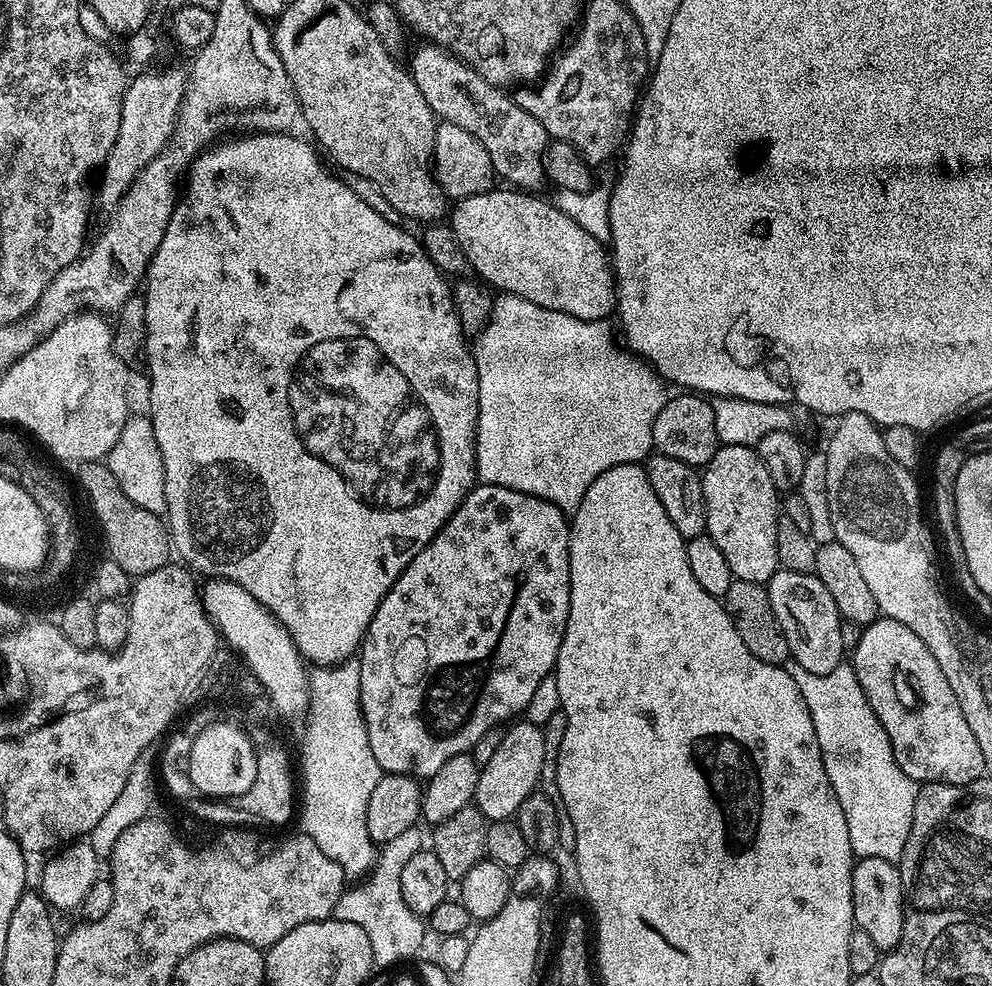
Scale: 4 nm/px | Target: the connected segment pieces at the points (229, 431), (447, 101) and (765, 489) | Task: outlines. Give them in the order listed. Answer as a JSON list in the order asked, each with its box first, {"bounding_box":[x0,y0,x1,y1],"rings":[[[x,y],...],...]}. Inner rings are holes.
[{"bounding_box":[142,132,478,666],"rings":[[[252,132],[241,135],[244,136],[241,140],[225,139],[201,152],[193,160],[191,168],[188,169],[186,173],[188,193],[185,196],[183,193],[182,198],[177,199],[176,209],[166,226],[166,234],[162,234],[162,242],[158,242],[158,250],[148,264],[146,283],[142,288],[146,306],[145,330],[147,332],[142,356],[144,360],[148,359],[148,409],[146,412],[154,426],[154,438],[158,438],[158,450],[162,450],[162,462],[166,474],[166,502],[168,503],[166,527],[170,533],[171,547],[175,551],[176,548],[180,551],[181,557],[179,556],[179,559],[189,569],[195,570],[197,573],[205,572],[203,574],[205,577],[236,582],[238,586],[242,586],[242,590],[250,590],[250,594],[254,594],[254,598],[258,598],[258,602],[262,602],[262,606],[266,606],[266,610],[270,610],[274,614],[274,618],[278,618],[278,622],[290,634],[290,638],[295,642],[297,650],[305,661],[311,662],[313,660],[311,663],[316,666],[331,666],[340,664],[343,660],[351,660],[359,653],[370,622],[374,618],[382,598],[390,590],[390,586],[394,586],[394,582],[398,582],[402,570],[406,570],[406,566],[410,566],[413,558],[433,540],[438,534],[438,530],[442,530],[442,526],[452,517],[454,510],[458,510],[458,506],[468,497],[474,487],[468,480],[376,480],[376,476],[382,468],[382,462],[390,462],[386,458],[388,446],[386,446],[386,434],[384,434],[384,432],[388,432],[388,428],[386,428],[388,426],[388,412],[400,402],[400,398],[404,394],[406,380],[410,386],[410,396],[414,396],[414,394],[478,394],[478,370],[476,368],[418,368],[418,366],[412,366],[410,358],[416,358],[428,350],[466,350],[469,348],[466,343],[466,335],[460,329],[455,306],[452,305],[452,289],[449,281],[445,279],[440,269],[434,266],[434,262],[430,262],[430,258],[424,253],[423,243],[417,237],[415,240],[406,229],[399,228],[399,223],[382,218],[382,214],[378,214],[378,210],[374,210],[374,206],[366,206],[366,202],[362,202],[362,198],[358,194],[354,194],[354,190],[350,190],[350,186],[346,186],[339,175],[331,176],[324,169],[325,161],[323,159],[320,161],[316,157],[317,149],[307,139],[305,139],[306,141],[299,140],[298,137],[292,135],[283,132]],[[308,464],[312,466],[316,476],[320,476],[324,480],[304,480]],[[350,522],[362,532],[362,614],[358,614],[358,620],[356,620],[356,566],[354,566]]]},{"bounding_box":[410,42,550,190],"rings":[[[431,42],[421,45],[412,56],[410,71],[430,110],[443,123],[462,126],[462,130],[474,134],[486,146],[492,169],[501,181],[509,180],[509,185],[520,190],[540,190],[536,188],[546,184],[544,151],[550,139],[542,122],[534,114],[526,114],[505,89],[486,82],[460,57]]]},{"bounding_box":[702,444,782,585],"rings":[[[726,444],[716,449],[714,458],[702,472],[704,485],[704,505],[706,506],[706,534],[722,550],[733,577],[742,582],[754,582],[767,585],[768,579],[780,568],[778,558],[778,522],[782,515],[782,504],[778,499],[778,490],[760,460],[755,447]]]}]

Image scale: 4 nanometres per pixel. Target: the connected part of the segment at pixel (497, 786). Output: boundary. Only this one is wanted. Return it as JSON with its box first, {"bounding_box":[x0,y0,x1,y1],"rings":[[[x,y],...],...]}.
{"bounding_box":[474,724,544,822],"rings":[[[515,724],[505,731],[502,743],[498,745],[498,751],[490,757],[490,762],[483,764],[480,769],[474,807],[490,822],[513,819],[518,806],[526,802],[531,792],[537,791],[540,782],[544,757],[544,729],[539,724]]]}

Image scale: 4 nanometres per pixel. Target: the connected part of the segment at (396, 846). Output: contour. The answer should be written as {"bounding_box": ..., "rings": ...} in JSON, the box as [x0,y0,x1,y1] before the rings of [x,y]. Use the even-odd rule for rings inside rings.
{"bounding_box":[332,826,426,968],"rings":[[[418,826],[410,827],[404,833],[398,834],[397,837],[392,838],[390,842],[384,844],[379,849],[376,863],[373,864],[371,872],[361,882],[355,883],[358,885],[354,887],[351,885],[348,889],[345,889],[332,915],[338,921],[353,922],[364,928],[372,944],[375,965],[380,968],[381,966],[396,964],[414,955],[424,942],[424,928],[426,932],[425,923],[421,917],[417,916],[416,912],[406,906],[405,898],[402,897],[401,892],[401,874],[403,867],[410,862],[410,858],[414,858],[424,848],[421,830],[423,829]]]}

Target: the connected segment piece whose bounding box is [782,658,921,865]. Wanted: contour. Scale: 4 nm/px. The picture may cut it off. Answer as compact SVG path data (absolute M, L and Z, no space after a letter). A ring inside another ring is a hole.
M791 658L782 667L798 686L810 710L814 722L814 734L818 734L818 746L822 750L822 762L842 802L842 814L846 814L846 830L850 830L850 846L853 857L886 858L886 862L899 865L906 850L906 838L914 818L914 802L921 785L911 780L894 762L894 750L890 738L878 722L866 694L854 674L851 663L842 662L830 670L830 674L810 674L802 670Z

